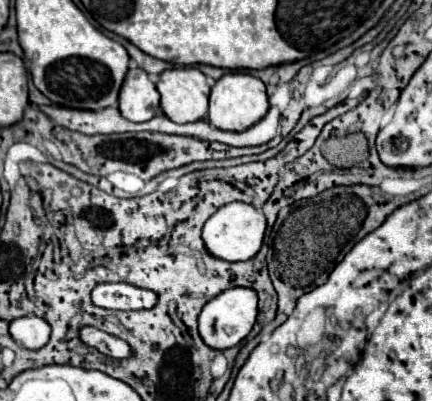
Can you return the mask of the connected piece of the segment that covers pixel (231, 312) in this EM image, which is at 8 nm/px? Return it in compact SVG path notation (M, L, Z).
M236 286L230 290L224 290L222 294L218 294L216 298L212 298L200 312L198 316L198 332L202 336L202 340L216 350L226 350L236 346L238 342L242 342L252 326L256 324L258 318L258 298L254 290L248 290L244 286Z

